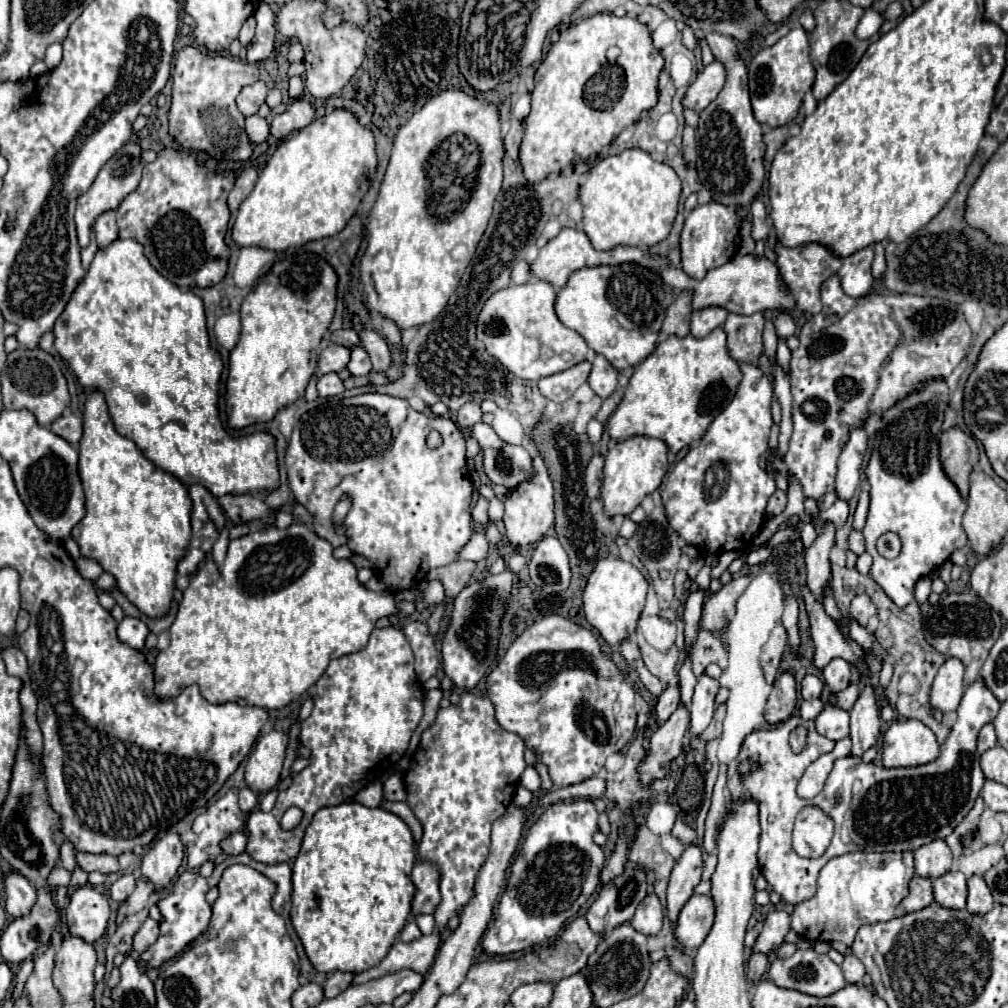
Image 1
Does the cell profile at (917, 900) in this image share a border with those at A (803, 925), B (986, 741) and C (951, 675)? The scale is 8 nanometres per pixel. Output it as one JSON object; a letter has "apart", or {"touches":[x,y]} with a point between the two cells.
{"A":{"touches":[905,896]},"B":"apart","C":"apart"}

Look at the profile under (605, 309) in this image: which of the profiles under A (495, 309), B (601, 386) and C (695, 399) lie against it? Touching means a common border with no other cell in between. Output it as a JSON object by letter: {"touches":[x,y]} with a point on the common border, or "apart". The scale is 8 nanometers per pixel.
{"A":{"touches":[567,326]},"B":{"touches":[607,361]},"C":{"touches":[647,356]}}

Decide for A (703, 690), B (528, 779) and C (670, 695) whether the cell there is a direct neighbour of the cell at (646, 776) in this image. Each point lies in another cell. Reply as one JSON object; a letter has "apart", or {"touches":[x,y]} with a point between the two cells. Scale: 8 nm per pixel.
{"A":{"touches":[689,721]},"B":"apart","C":{"touches":[669,716]}}

